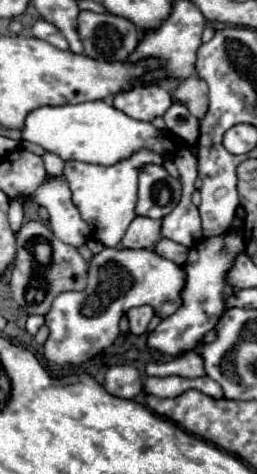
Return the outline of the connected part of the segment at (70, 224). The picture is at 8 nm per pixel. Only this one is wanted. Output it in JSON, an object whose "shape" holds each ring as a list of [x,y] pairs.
{"shape":[[[48,175],[44,179],[44,185],[40,185],[40,189],[32,193],[32,197],[16,197],[16,201],[20,203],[28,199],[48,209],[50,229],[60,241],[72,247],[80,247],[82,243],[88,241],[90,229],[82,221],[76,205],[72,203],[72,193],[64,175],[56,175],[56,177]]]}

